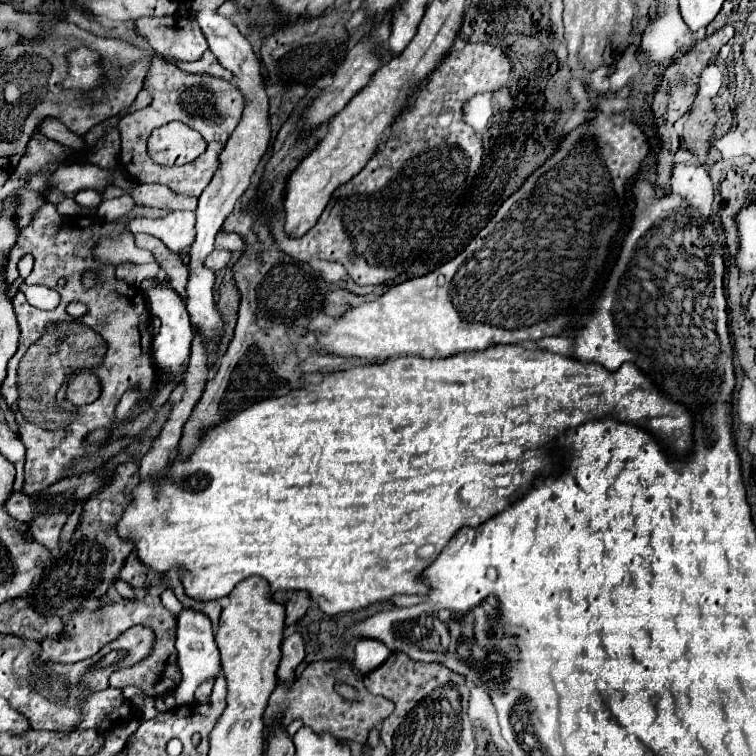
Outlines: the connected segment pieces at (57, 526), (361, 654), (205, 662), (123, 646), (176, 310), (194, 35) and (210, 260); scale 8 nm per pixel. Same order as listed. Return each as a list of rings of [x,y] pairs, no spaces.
[[[50,514],[50,518],[46,518],[46,522],[34,522],[34,526],[30,526],[34,540],[40,542],[42,546],[46,546],[48,550],[56,548],[64,522],[66,522],[66,514]]]
[[[362,638],[354,648],[354,668],[362,674],[368,674],[370,670],[376,670],[388,656],[390,650],[382,642]]]
[[[182,610],[178,618],[178,630],[176,630],[176,652],[178,652],[178,664],[182,672],[182,682],[176,686],[174,696],[178,698],[178,706],[186,702],[194,702],[194,690],[206,680],[220,674],[220,654],[214,642],[214,632],[210,626],[210,620],[202,614],[194,614],[194,610]]]
[[[134,626],[134,628],[126,630],[114,642],[104,646],[100,656],[108,654],[112,650],[124,650],[126,658],[116,662],[116,666],[122,666],[122,668],[124,666],[134,666],[134,664],[138,664],[138,660],[142,660],[146,654],[150,654],[152,644],[154,644],[154,632],[150,628],[146,628],[146,626]]]
[[[154,278],[156,284],[148,290],[144,290],[146,294],[146,308],[150,310],[152,316],[160,318],[164,332],[160,332],[154,342],[152,342],[152,358],[154,364],[158,366],[158,372],[162,374],[170,374],[170,376],[180,376],[184,370],[184,364],[190,356],[190,342],[192,342],[192,326],[190,326],[190,316],[186,312],[184,300],[178,296],[178,292],[174,292],[172,288],[162,284],[162,278]]]
[[[140,18],[134,22],[134,26],[160,56],[174,58],[178,62],[198,60],[208,48],[206,38],[194,18]]]
[[[214,250],[214,252],[208,254],[204,266],[214,270],[214,272],[218,272],[218,270],[222,270],[228,264],[228,260],[230,260],[230,252],[228,250]]]

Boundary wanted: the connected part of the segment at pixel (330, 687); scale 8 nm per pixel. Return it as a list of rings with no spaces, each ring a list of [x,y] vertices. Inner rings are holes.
[[[346,660],[314,662],[302,672],[302,676],[290,688],[276,686],[276,690],[270,696],[268,708],[266,708],[264,736],[268,732],[268,724],[272,722],[272,718],[276,714],[284,714],[282,722],[286,726],[292,720],[302,718],[302,722],[308,728],[312,728],[314,732],[332,732],[338,740],[354,740],[354,742],[364,744],[368,738],[368,730],[382,724],[392,714],[392,708],[394,708],[394,704],[390,700],[386,700],[382,696],[374,696],[362,686],[362,674],[358,674]],[[338,682],[344,682],[356,690],[354,700],[346,700],[334,690],[334,686]]]

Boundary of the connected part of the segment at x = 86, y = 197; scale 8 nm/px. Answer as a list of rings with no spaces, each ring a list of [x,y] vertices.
[[[80,190],[80,192],[76,192],[74,202],[78,206],[82,206],[84,212],[92,212],[94,208],[100,206],[102,196],[100,196],[100,192],[94,192],[94,190]]]

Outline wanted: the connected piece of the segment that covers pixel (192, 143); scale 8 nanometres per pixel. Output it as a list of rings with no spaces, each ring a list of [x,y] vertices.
[[[172,122],[160,126],[150,136],[150,156],[162,166],[182,166],[196,160],[206,150],[206,140],[190,126]]]

